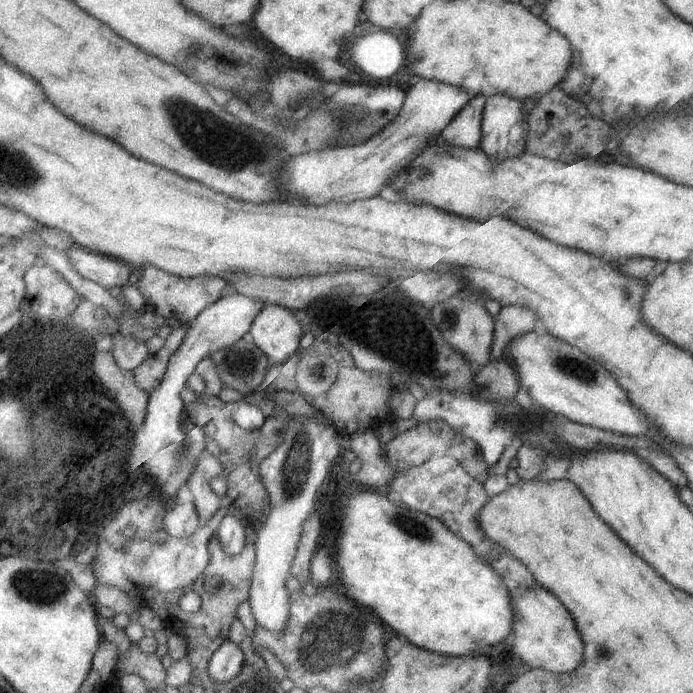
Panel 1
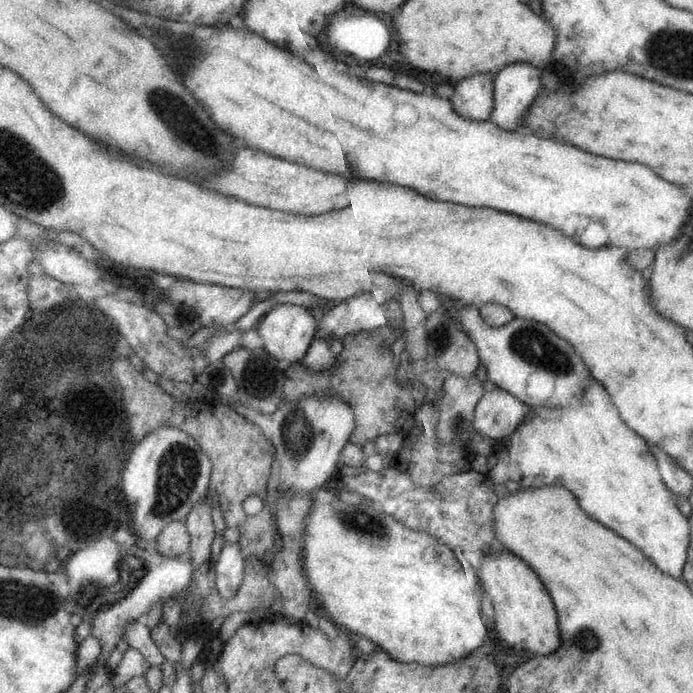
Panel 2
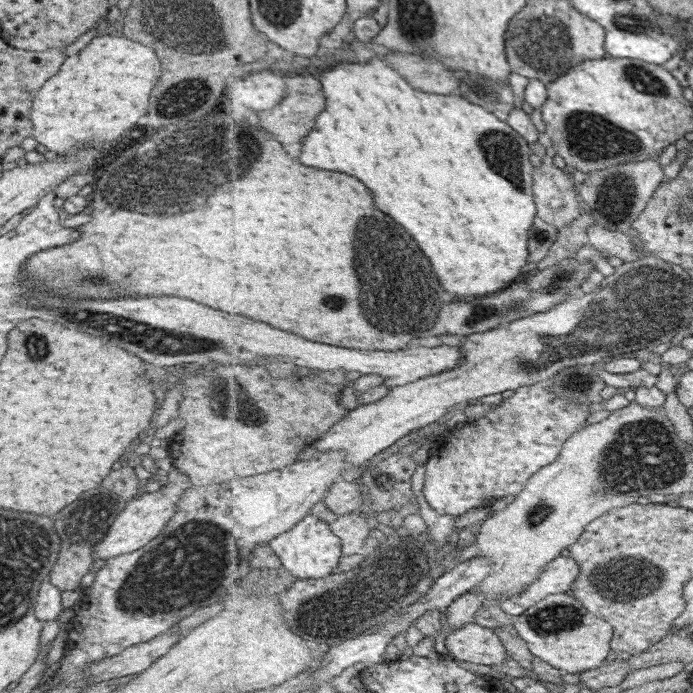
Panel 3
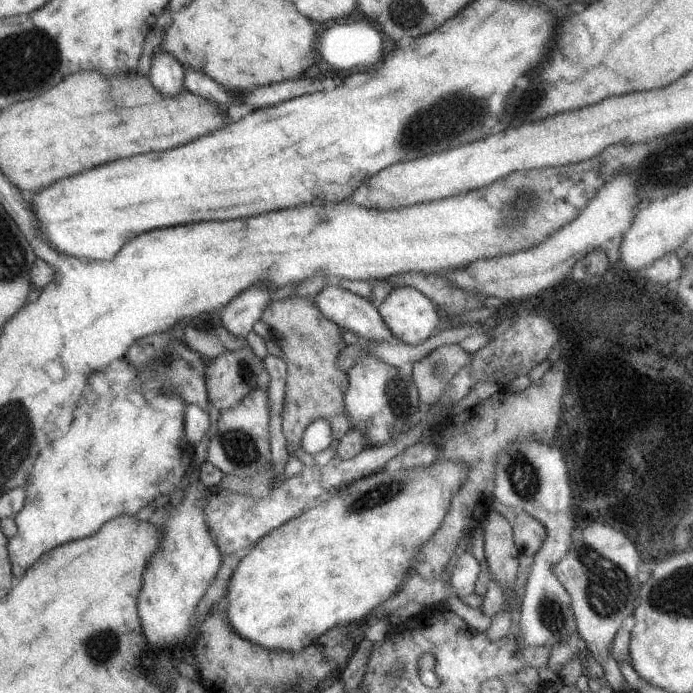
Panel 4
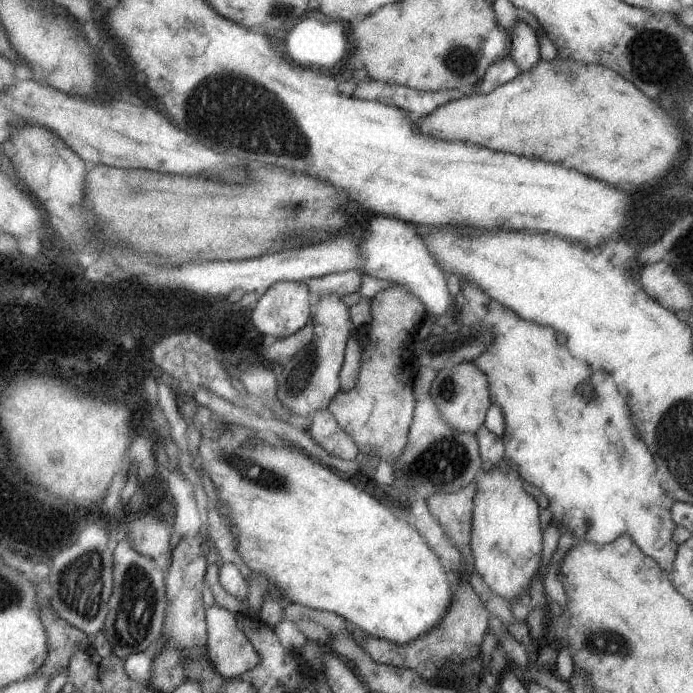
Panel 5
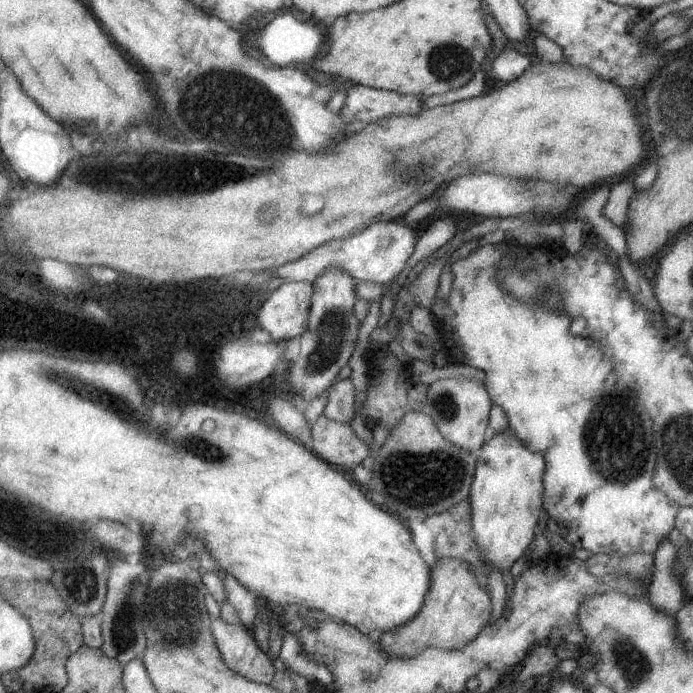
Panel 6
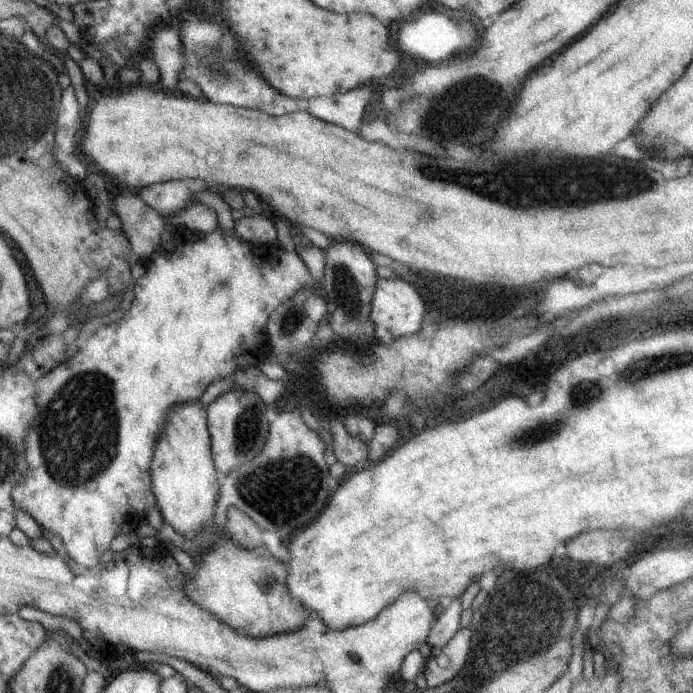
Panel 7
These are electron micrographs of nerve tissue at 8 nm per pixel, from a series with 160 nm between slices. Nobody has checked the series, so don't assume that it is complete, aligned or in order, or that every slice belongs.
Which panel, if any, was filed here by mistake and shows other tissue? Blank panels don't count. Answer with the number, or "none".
3

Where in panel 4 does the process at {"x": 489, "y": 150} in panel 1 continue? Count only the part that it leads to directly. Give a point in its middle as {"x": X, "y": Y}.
{"x": 166, "y": 72}

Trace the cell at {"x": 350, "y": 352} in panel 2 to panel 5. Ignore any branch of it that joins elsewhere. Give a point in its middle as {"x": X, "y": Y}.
{"x": 378, "y": 414}

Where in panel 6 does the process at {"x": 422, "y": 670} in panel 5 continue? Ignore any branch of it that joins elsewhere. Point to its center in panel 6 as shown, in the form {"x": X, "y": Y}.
{"x": 457, "y": 608}

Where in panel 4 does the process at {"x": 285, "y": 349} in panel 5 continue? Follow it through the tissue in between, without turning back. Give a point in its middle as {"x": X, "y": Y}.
{"x": 347, "y": 311}

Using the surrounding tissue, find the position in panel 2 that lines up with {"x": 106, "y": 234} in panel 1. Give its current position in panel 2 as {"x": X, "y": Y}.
{"x": 116, "y": 239}

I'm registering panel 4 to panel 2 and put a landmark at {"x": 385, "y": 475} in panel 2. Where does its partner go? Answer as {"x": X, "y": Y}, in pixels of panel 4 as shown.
{"x": 310, "y": 465}

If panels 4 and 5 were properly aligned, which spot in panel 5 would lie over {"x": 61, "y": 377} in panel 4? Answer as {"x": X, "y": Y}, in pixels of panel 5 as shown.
{"x": 631, "y": 377}

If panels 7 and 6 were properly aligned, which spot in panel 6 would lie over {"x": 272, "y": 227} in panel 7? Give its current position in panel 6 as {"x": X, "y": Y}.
{"x": 420, "y": 227}

